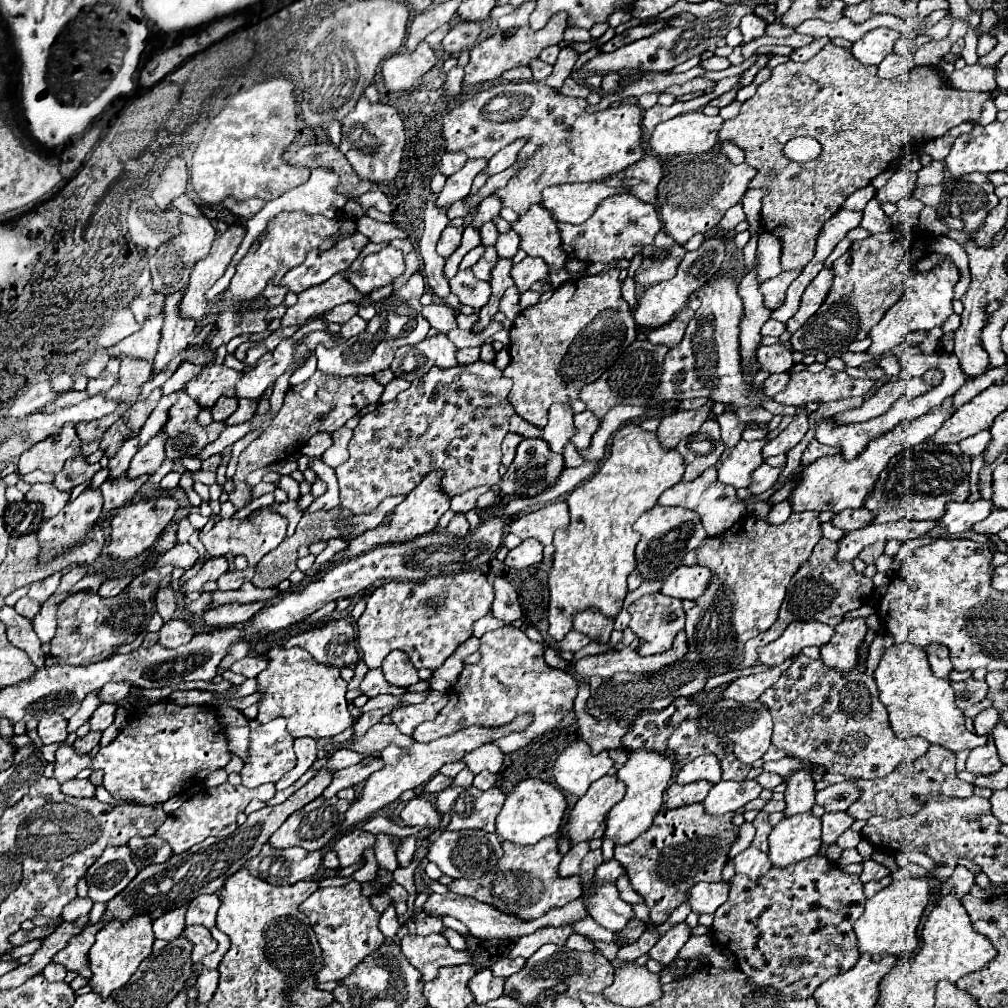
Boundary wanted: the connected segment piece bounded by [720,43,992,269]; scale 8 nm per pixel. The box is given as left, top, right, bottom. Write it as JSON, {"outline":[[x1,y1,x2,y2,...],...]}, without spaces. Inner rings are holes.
{"outline":[[828,43,820,53,804,63,786,61,784,65,772,69,772,77,758,85,752,99,742,103,740,115,724,123,720,143,734,141,746,151,746,163,758,169,749,188,768,189,768,195,762,199,760,225,764,231,780,237,782,269,802,269,814,257,814,245,822,225,842,207,850,193,870,185,870,181,888,169,892,161,916,151,920,143,942,137,946,131,964,121,978,123,982,103,990,97,990,93,952,89,934,67,914,67,906,75,880,79,876,75,876,67,862,65,850,51],[800,135,814,137,822,145,818,159,794,163,782,153,784,145]]}

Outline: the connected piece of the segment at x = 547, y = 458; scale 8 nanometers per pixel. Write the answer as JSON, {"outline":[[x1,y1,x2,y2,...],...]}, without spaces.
{"outline":[[522,439,510,469,500,481,500,491,504,495,534,497,554,485,562,469,562,455,550,451,544,439]]}

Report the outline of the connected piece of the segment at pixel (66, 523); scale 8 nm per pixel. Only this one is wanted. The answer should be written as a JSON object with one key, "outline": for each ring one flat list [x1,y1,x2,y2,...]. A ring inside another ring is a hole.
{"outline":[[86,489,80,497,70,501,56,517,48,519,38,533,38,539,42,543,40,561,50,561,62,551,70,549,70,545,86,535,90,525,96,525,100,511,100,489]]}

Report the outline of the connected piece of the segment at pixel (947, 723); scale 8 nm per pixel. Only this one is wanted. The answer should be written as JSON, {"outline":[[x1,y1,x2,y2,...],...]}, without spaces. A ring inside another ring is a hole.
{"outline":[[902,643,902,645,892,645,888,649,884,649,882,659,874,671,874,679,878,685,878,693,880,693,880,701,882,705,888,709,890,715,890,725,894,729,894,733,900,739,910,739,910,737,924,737,928,743,938,743,954,753,962,751,962,749,974,749,978,745,986,743,986,737,980,737,976,733,970,733,964,727,964,715,962,711,956,707,954,703,954,691,950,687,948,679,938,679,934,677,934,673,930,671,928,659,926,659,926,651,914,643]]}

